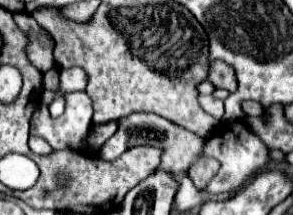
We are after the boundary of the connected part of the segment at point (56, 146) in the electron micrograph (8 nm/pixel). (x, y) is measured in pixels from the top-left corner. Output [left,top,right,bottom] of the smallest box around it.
[31,92,93,150]

